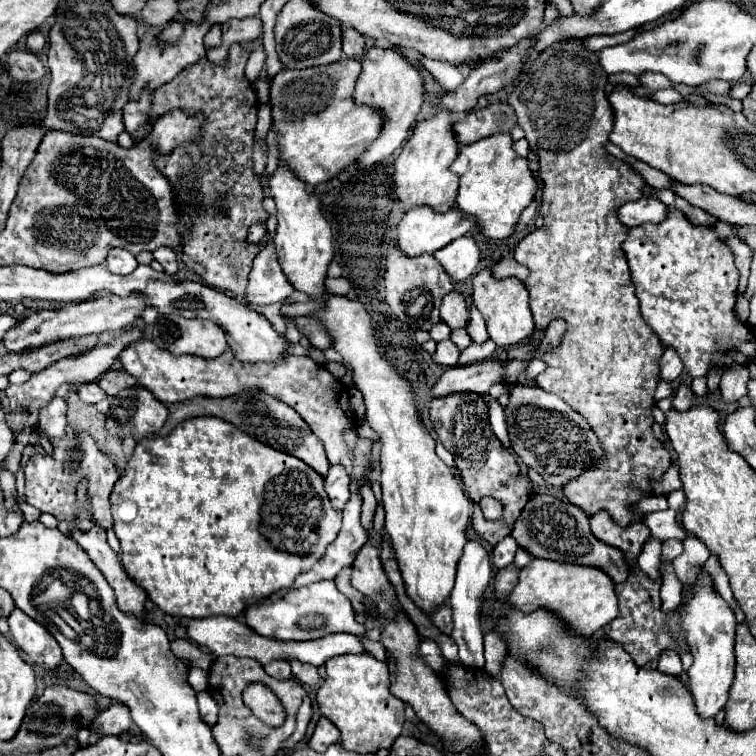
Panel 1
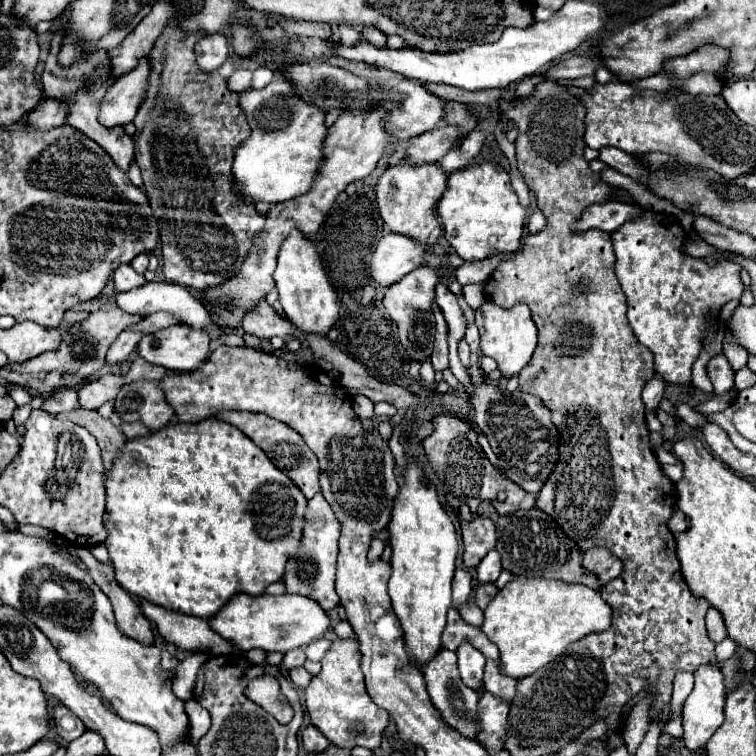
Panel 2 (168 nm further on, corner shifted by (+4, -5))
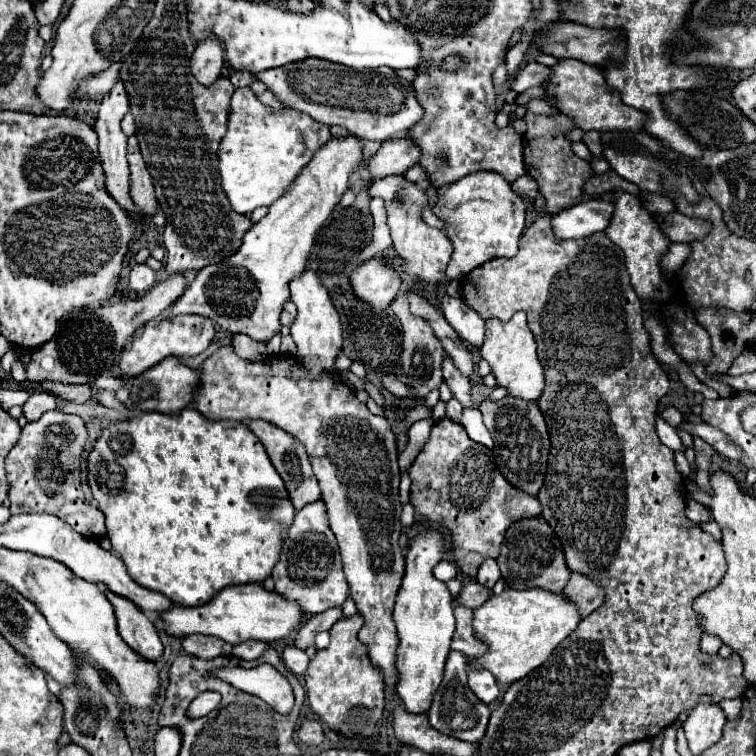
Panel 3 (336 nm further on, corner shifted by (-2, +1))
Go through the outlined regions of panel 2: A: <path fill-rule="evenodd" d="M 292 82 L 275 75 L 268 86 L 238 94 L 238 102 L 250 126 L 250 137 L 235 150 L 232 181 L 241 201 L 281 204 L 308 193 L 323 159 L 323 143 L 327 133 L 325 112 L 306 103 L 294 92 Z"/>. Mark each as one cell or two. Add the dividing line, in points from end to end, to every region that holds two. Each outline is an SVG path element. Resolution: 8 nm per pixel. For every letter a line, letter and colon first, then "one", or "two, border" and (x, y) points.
A: one

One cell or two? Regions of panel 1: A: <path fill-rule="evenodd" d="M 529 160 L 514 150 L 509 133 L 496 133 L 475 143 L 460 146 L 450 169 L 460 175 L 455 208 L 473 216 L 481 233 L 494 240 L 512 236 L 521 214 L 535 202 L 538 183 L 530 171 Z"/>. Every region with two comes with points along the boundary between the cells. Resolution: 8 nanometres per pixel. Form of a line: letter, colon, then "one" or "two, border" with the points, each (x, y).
A: one

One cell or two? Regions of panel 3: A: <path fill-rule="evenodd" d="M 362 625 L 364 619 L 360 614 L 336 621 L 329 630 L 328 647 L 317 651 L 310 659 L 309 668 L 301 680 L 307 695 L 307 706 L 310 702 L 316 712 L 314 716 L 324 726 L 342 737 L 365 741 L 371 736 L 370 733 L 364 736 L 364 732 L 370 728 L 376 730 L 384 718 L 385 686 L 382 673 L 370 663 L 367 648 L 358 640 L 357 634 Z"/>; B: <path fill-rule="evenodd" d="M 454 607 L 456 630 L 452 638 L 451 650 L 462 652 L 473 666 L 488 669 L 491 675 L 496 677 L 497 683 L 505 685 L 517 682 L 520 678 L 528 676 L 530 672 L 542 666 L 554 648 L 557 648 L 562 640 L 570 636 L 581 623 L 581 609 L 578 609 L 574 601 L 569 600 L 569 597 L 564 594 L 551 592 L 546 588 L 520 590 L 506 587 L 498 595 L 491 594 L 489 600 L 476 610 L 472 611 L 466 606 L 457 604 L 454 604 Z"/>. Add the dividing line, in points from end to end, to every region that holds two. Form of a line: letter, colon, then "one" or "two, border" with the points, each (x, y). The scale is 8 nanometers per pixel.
A: one
B: two, border (473, 611), (472, 626), (474, 634), (488, 648), (486, 653), (475, 657), (471, 661)

